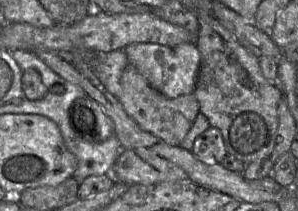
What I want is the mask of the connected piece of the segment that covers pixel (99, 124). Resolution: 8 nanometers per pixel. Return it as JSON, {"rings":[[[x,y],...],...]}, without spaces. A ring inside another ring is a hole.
{"rings":[[[88,95],[76,99],[68,110],[69,124],[81,139],[100,143],[113,135],[113,123],[102,106]]]}

